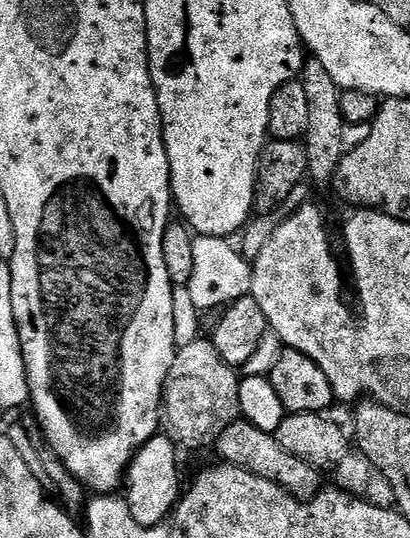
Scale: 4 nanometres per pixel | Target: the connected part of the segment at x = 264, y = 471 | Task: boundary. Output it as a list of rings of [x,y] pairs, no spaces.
[[[239,421],[228,425],[228,429],[220,433],[216,444],[217,451],[219,457],[222,458],[219,460],[223,464],[256,473],[256,477],[264,477],[264,481],[272,481],[280,485],[288,494],[295,495],[297,499],[303,501],[315,499],[318,492],[323,490],[322,477],[324,475],[321,470],[282,449],[275,434],[261,432],[248,422]]]

